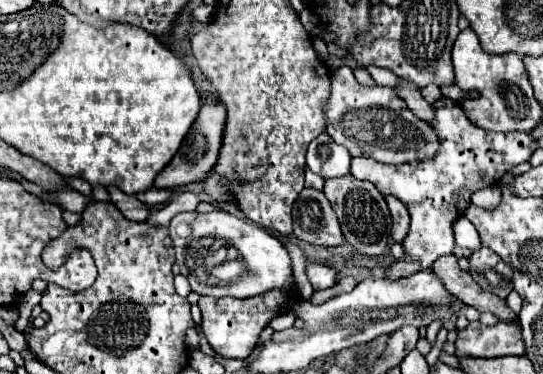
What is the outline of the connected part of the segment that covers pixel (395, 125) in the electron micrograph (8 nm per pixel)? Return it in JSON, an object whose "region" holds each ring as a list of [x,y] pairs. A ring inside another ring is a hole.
{"region":[[[348,66],[332,74],[332,94],[328,102],[326,132],[344,144],[352,156],[374,158],[384,164],[410,164],[416,160],[430,160],[440,148],[436,130],[420,120],[394,88],[360,86]]]}

